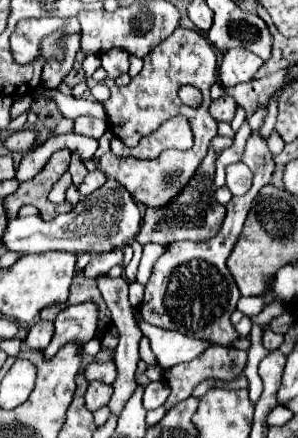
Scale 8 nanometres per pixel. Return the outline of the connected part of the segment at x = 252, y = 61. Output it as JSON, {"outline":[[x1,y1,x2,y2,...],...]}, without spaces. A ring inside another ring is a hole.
{"outline":[[243,47,229,49,223,55,223,61,219,65,219,79,225,87,247,83,253,79,255,71,263,65,263,59,253,55,251,51,245,51]]}

